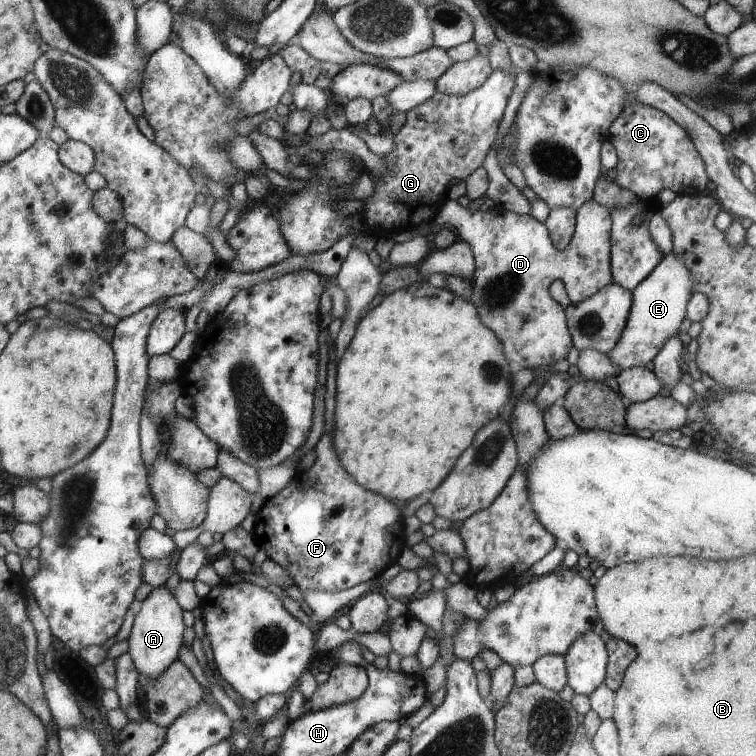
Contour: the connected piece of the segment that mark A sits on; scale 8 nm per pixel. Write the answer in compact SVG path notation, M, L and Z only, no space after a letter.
M164 584L152 590L152 593L144 600L132 626L128 650L141 676L149 677L150 681L156 681L179 659L181 649L184 647L183 634L186 630L183 612L180 604Z

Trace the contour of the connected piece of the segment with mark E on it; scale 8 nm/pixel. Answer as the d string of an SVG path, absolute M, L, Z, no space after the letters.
M673 250L654 268L653 273L633 291L633 307L626 328L612 351L607 353L609 362L620 369L646 367L661 353L666 342L679 332L692 299L694 280L690 268Z

